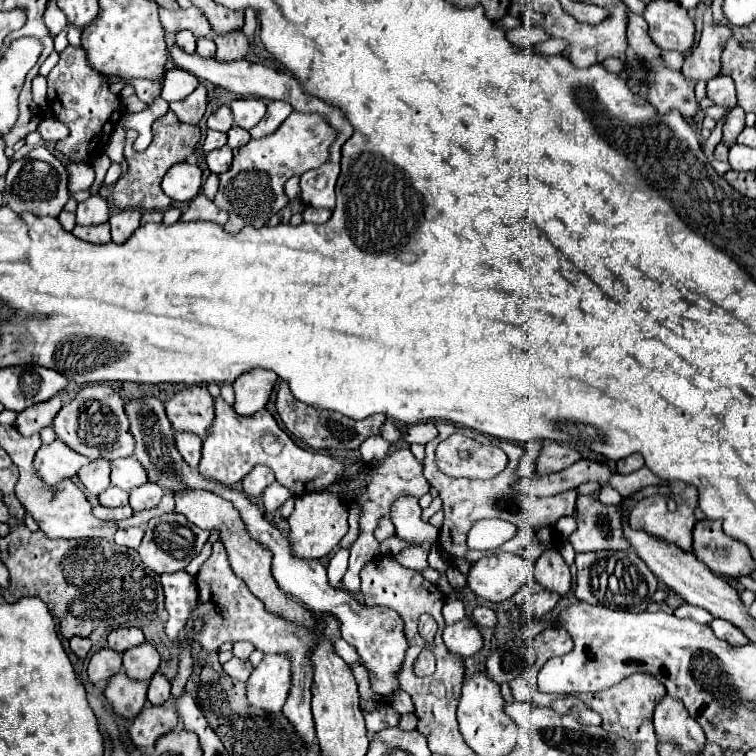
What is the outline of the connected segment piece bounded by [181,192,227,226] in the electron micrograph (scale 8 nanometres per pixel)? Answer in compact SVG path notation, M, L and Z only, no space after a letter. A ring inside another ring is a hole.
M201 192L201 194L197 194L197 196L189 202L187 210L181 214L181 220L183 220L183 222L211 220L211 222L223 226L223 224L227 222L227 212L219 210L219 208L213 204L213 200L209 200L209 198Z

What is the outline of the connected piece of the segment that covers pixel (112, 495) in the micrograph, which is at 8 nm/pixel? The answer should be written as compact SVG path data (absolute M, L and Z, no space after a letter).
M109 486L103 494L99 494L101 506L125 506L127 500L129 500L129 492L123 492L115 486Z

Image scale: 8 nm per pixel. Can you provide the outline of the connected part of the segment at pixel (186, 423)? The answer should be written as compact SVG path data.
M189 386L165 402L165 412L167 412L171 426L177 432L193 432L193 434L205 438L209 434L209 430L213 426L213 418L215 418L213 396L207 392L207 386Z

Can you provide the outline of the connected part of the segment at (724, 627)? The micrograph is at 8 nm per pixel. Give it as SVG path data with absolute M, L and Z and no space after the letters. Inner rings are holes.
M713 620L711 622L711 628L713 628L713 632L715 632L715 636L717 638L721 638L721 640L727 640L729 644L747 644L747 638L745 638L745 634L741 632L741 630L737 630L731 622L727 622L727 620Z

